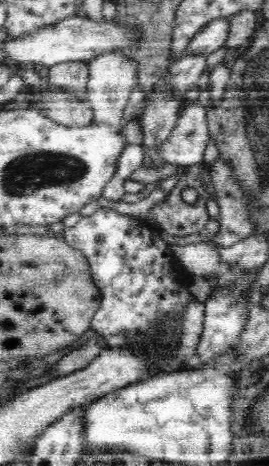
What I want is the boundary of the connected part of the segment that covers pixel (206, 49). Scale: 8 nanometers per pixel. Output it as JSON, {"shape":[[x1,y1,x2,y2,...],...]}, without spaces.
{"shape":[[217,18,217,21,209,22,208,26,205,26,191,39,182,53,174,56,173,64,181,58,189,57,189,54,204,54,204,56,207,56,207,54,219,50,219,47,224,46,227,40,230,22,231,19,229,18]]}

